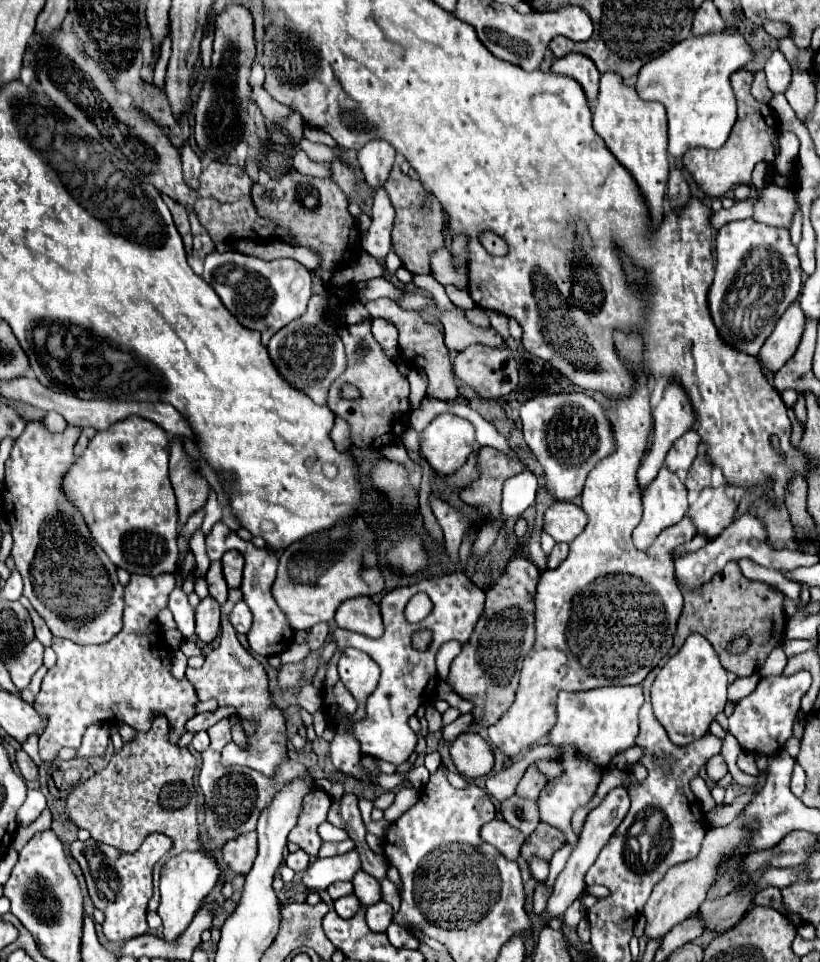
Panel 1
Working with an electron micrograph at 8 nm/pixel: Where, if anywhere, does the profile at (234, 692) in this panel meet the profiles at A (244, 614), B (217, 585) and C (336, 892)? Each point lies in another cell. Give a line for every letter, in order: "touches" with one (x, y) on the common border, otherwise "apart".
A: touches (228, 619)
B: touches (227, 597)
C: apart

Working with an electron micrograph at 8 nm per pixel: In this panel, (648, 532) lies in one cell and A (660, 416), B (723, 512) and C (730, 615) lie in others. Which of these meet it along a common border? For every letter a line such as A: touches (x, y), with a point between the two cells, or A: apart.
A: touches (653, 480)
B: touches (688, 508)
C: apart

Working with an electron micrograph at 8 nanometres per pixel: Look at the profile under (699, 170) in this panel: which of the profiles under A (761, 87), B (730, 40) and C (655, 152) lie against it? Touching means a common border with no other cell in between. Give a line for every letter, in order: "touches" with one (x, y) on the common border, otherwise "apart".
A: touches (751, 92)
B: touches (733, 124)
C: apart

